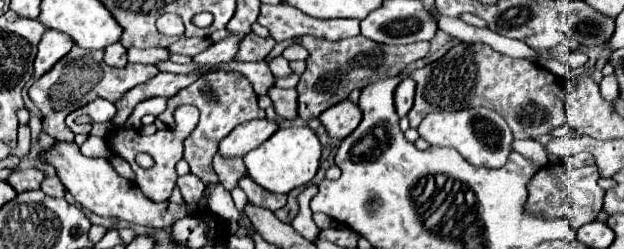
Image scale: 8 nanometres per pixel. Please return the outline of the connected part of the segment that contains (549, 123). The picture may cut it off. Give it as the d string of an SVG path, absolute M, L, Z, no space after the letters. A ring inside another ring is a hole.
M458 43L442 59L434 61L422 69L412 71L410 77L416 81L416 101L408 113L412 129L416 129L420 125L420 121L430 113L460 111L460 109L470 109L470 107L490 107L496 113L500 113L506 119L506 123L510 125L514 139L534 139L534 137L550 133L556 127L566 125L562 79L558 75L550 73L548 69L544 69L542 65L536 65L526 59L506 57L484 43L474 43L474 45Z

